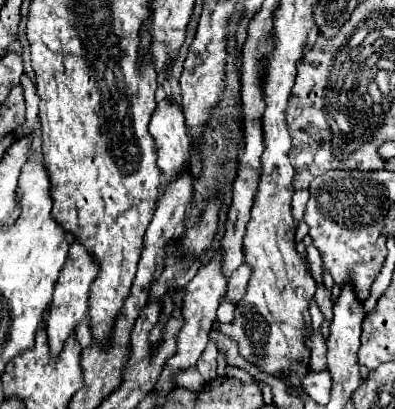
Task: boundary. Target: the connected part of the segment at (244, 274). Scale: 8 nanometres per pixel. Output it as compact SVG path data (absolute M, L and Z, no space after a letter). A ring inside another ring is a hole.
M241 265L229 279L229 285L227 285L227 301L235 303L235 301L241 301L241 297L245 295L245 289L247 289L247 283L249 283L249 265Z

